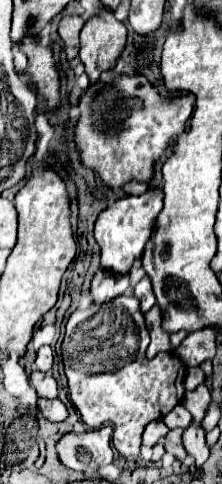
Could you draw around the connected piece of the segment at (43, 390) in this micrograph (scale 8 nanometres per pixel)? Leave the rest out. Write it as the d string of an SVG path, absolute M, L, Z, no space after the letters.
M31 372L31 384L35 386L37 394L41 398L57 398L57 380L53 378L51 372Z

